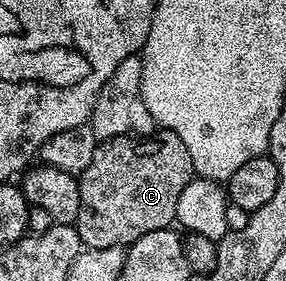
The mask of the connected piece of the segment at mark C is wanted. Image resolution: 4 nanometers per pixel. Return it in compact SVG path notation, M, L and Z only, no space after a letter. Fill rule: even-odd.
M163 129L143 137L123 135L117 139L97 142L90 165L78 176L80 185L80 208L74 224L81 244L88 249L127 248L146 233L154 233L176 223L178 197L182 189L194 177L190 153L182 145L182 137Z

